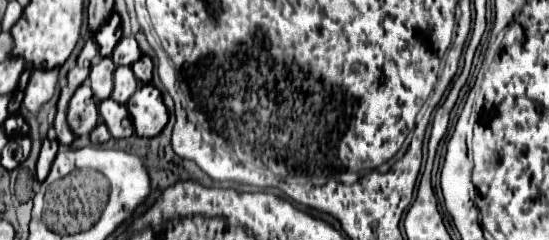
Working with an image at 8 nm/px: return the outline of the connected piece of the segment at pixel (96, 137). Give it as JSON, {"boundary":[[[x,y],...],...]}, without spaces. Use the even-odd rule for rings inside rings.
{"boundary":[[[99,122],[96,128],[91,132],[90,139],[92,143],[102,144],[111,138],[107,126],[103,122]]]}

